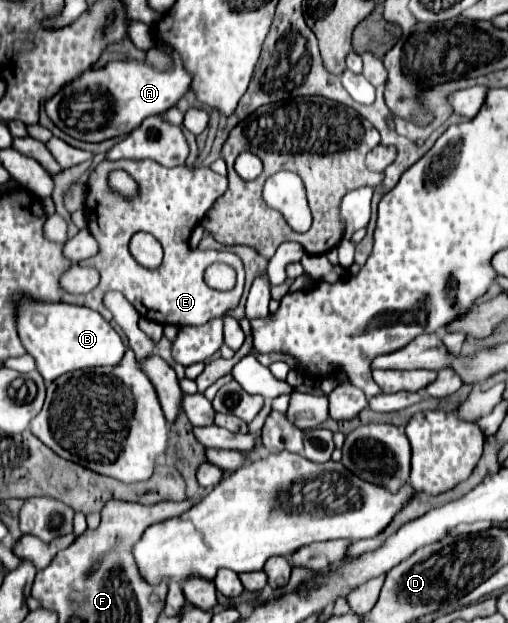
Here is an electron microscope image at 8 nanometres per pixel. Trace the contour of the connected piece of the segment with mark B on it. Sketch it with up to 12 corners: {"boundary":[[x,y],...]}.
{"boundary":[[22,298],[16,324],[38,372],[116,366],[126,352],[90,308]]}

